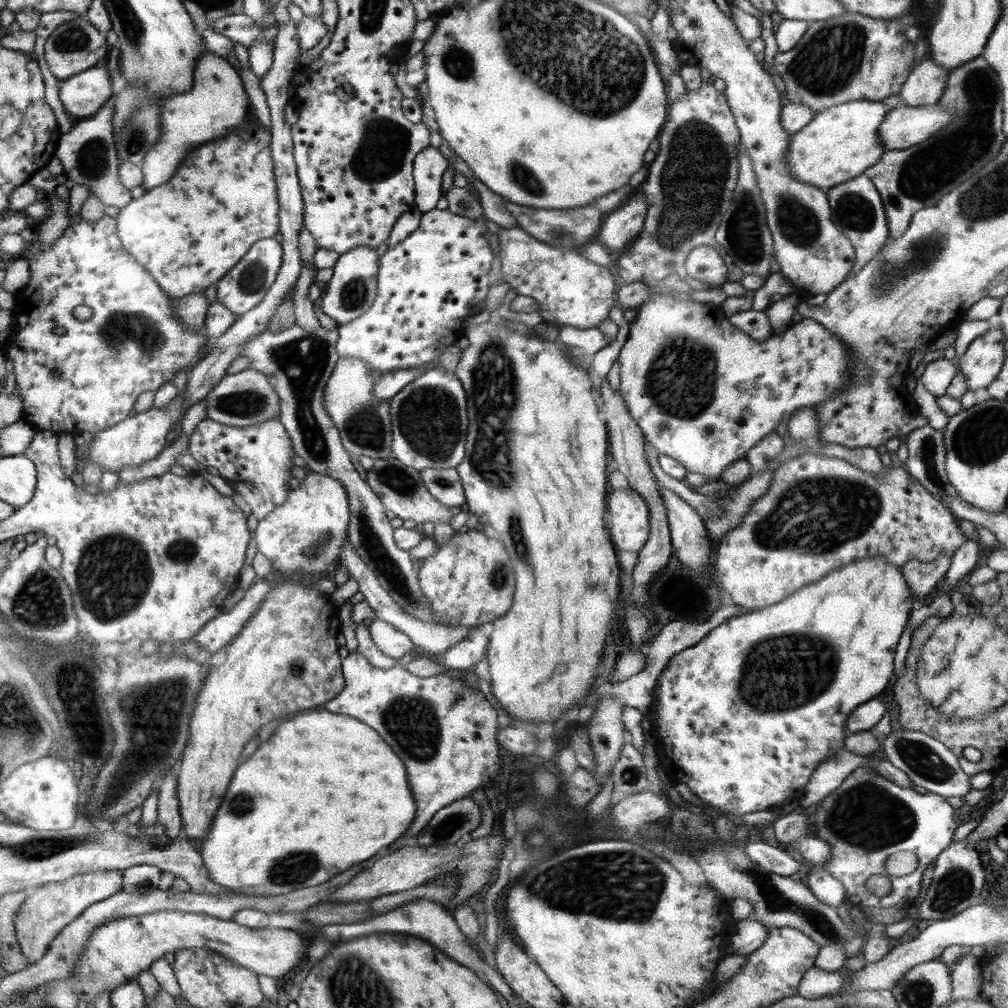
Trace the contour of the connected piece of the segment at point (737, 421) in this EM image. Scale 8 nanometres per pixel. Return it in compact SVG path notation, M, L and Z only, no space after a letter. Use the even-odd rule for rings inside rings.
M656 295L652 300L648 300L648 302L644 302L639 307L635 308L636 316L634 321L629 324L629 335L628 338L625 340L625 343L622 345L621 351L619 352L619 357L617 358L619 365L620 365L620 392L619 394L622 396L622 399L625 400L626 407L628 408L628 412L633 420L636 422L637 426L640 428L644 438L648 441L654 448L655 451L659 455L664 455L668 458L674 458L674 461L680 462L684 468L686 468L687 472L690 473L698 473L704 474L704 476L718 476L718 481L720 481L719 476L722 475L722 472L728 468L728 466L732 465L732 462L736 462L738 460L742 460L746 458L746 453L757 444L757 442L762 441L762 438L765 438L770 432L774 432L776 428L780 425L783 421L789 421L792 417L792 414L796 410L799 410L803 407L810 407L815 408L818 404L822 404L824 402L828 402L828 399L834 399L834 396L838 396L838 394L842 394L844 389L849 387L851 383L851 378L853 374L851 374L851 366L853 365L853 360L851 360L851 350L845 345L845 342L842 342L835 334L832 334L829 330L826 330L826 327L822 326L819 322L816 322L813 318L803 318L798 323L793 323L786 332L782 334L773 334L770 338L763 340L762 342L758 342L753 338L750 338L749 334L744 334L741 330L738 330L738 327L730 324L730 321L727 319L727 316L722 313L721 306L716 304L706 304L696 301L685 301L685 300L678 300L668 295ZM746 382L750 382L752 386L754 386L751 390L742 391L738 386L740 384L746 384Z

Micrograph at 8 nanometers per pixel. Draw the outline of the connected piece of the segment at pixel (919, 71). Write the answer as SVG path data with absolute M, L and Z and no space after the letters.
M929 58L916 63L904 81L898 96L901 104L908 106L930 106L937 104L944 92L949 70L940 67Z

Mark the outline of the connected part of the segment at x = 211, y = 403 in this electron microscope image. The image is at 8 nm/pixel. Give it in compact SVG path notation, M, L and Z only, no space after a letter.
M246 369L236 374L226 374L204 398L206 418L213 422L234 427L248 427L278 417L280 398L268 377L254 369Z

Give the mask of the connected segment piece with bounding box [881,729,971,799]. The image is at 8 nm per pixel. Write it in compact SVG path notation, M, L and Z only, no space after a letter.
M892 730L881 742L885 760L903 770L914 785L923 786L930 793L944 798L955 796L958 799L971 789L970 777L959 765L958 757L939 740L916 730Z

